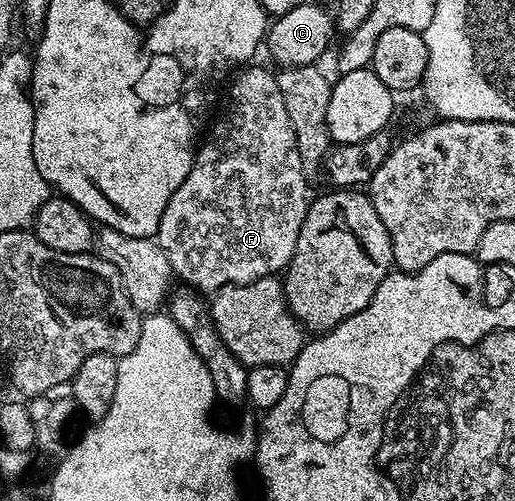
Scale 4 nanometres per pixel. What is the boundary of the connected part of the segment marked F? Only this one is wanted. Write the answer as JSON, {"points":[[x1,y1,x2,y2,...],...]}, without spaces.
{"points":[[248,64,231,79,232,87,228,90,228,103,220,114,220,119,212,126,208,134,208,143,201,145,196,151,196,159,192,161,190,172,182,184,178,184,178,192,170,196,170,204,166,204,166,212,162,212,162,220,158,224,155,239,159,242,162,252,166,252,166,260,170,260,170,268,177,279,180,278,188,286,196,290,215,292,224,286,245,286,254,280,262,280,279,275,294,256,294,248,298,244,298,232,302,232,302,220,306,220,306,212,310,205,308,198,309,175,305,173,302,160,299,158,298,142,295,140,294,126,290,124,289,113,279,91,279,80,275,73,264,66]]}

